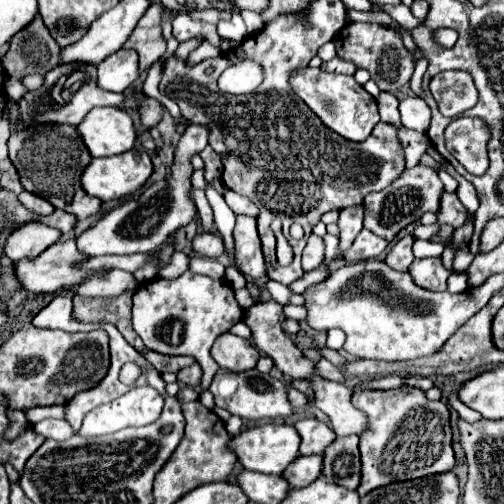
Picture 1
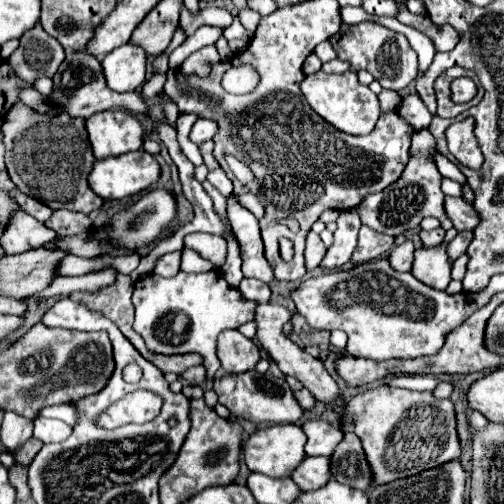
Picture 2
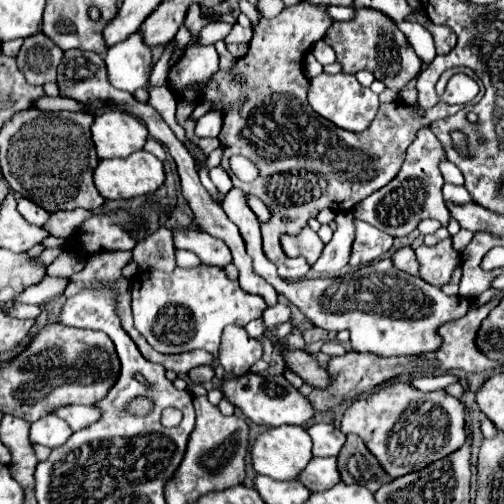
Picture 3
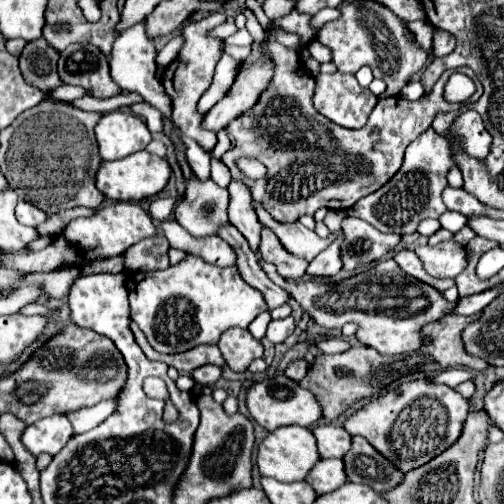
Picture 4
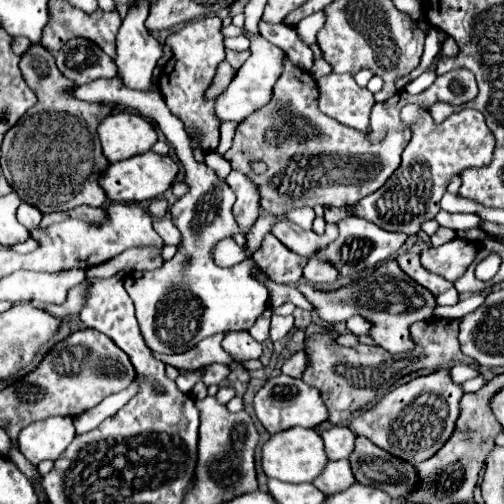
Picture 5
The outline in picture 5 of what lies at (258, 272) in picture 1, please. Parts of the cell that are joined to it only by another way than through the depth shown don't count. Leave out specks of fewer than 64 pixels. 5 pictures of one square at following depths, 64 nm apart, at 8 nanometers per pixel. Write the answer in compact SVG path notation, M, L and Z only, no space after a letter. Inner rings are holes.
M232 170L228 174L226 182L236 192L234 214L236 214L236 220L240 224L240 228L242 228L242 234L246 234L252 228L252 224L256 222L256 218L258 218L258 210L260 210L258 188L248 176L244 176L238 170ZM388 260L374 274L370 274L350 286L334 290L334 292L316 290L308 282L298 284L298 290L314 304L320 318L328 324L348 320L354 314L360 314L366 320L370 320L374 324L374 328L370 330L370 336L376 340L378 346L382 346L390 354L412 350L414 344L412 344L410 330L408 330L410 324L416 320L432 318L434 308L436 308L434 296L426 288L422 288L418 282L414 282L410 276L406 276L400 270L400 266L396 264L396 260Z

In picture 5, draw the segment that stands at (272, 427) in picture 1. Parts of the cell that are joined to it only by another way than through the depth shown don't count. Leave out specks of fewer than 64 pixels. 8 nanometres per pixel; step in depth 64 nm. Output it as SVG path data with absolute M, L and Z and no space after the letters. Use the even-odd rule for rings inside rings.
M290 428L284 432L274 434L262 448L262 468L270 478L278 478L282 482L292 482L292 484L302 484L302 482L312 482L320 472L326 468L328 456L324 452L324 442L320 440L316 430L308 428Z

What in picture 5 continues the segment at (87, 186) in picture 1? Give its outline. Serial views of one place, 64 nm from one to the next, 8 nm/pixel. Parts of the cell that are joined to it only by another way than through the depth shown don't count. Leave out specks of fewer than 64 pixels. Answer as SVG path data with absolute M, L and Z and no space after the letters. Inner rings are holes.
M144 152L122 162L114 162L100 176L100 186L112 202L144 202L162 196L174 182L178 174L178 164L170 156L160 156L156 152Z

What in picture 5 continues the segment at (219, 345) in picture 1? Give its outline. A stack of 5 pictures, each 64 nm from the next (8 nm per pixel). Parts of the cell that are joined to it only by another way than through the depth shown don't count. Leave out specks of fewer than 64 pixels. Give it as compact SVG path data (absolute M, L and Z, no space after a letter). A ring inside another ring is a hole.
M228 332L224 338L224 350L234 356L236 362L260 358L262 344L256 342L248 332Z

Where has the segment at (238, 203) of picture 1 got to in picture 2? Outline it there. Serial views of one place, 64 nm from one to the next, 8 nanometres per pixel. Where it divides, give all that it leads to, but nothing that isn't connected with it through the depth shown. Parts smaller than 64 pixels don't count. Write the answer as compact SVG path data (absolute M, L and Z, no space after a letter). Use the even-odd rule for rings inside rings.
M242 194L238 200L240 200L240 204L242 204L244 208L248 208L254 216L264 214L264 206L260 204L260 200L258 200L254 194Z

